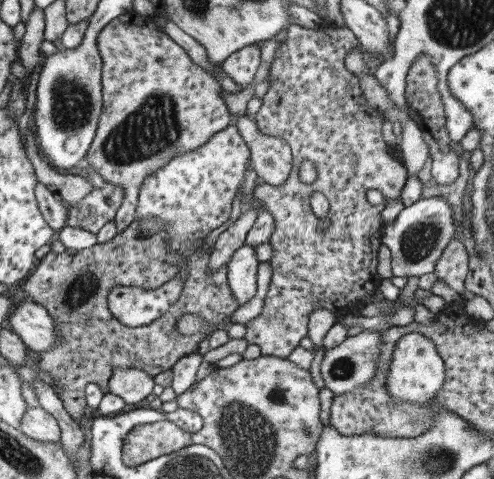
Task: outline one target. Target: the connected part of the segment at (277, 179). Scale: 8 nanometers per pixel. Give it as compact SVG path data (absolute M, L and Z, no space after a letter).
M238 116L237 129L250 148L251 166L258 178L272 186L284 186L293 162L288 142L260 132L258 125L248 116Z

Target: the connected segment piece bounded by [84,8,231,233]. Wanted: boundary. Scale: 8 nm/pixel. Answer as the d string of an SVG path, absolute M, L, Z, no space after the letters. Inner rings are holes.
M132 8L110 20L100 30L97 48L102 58L103 107L96 136L84 158L88 161L88 168L92 166L105 182L122 185L124 189L124 197L114 220L117 232L121 233L136 219L136 206L144 179L166 166L172 158L206 144L214 134L230 124L231 114L224 103L223 86L217 76L195 63L184 47L152 24L152 18L142 16Z

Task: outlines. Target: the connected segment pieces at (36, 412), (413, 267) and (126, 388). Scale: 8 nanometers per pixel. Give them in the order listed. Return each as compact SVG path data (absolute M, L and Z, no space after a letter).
M28 407L20 432L41 442L61 443L61 429L55 418L42 407Z
M444 197L423 198L404 207L394 222L382 229L382 244L391 251L393 276L424 276L434 270L448 242L456 239L454 209Z
M124 368L115 370L108 381L108 392L120 396L126 404L138 404L142 402L156 386L154 377L144 370L136 368Z

